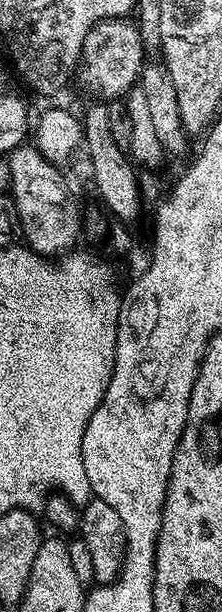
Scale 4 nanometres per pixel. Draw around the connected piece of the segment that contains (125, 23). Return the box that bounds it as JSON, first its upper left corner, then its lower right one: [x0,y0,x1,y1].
[76,17,146,100]

